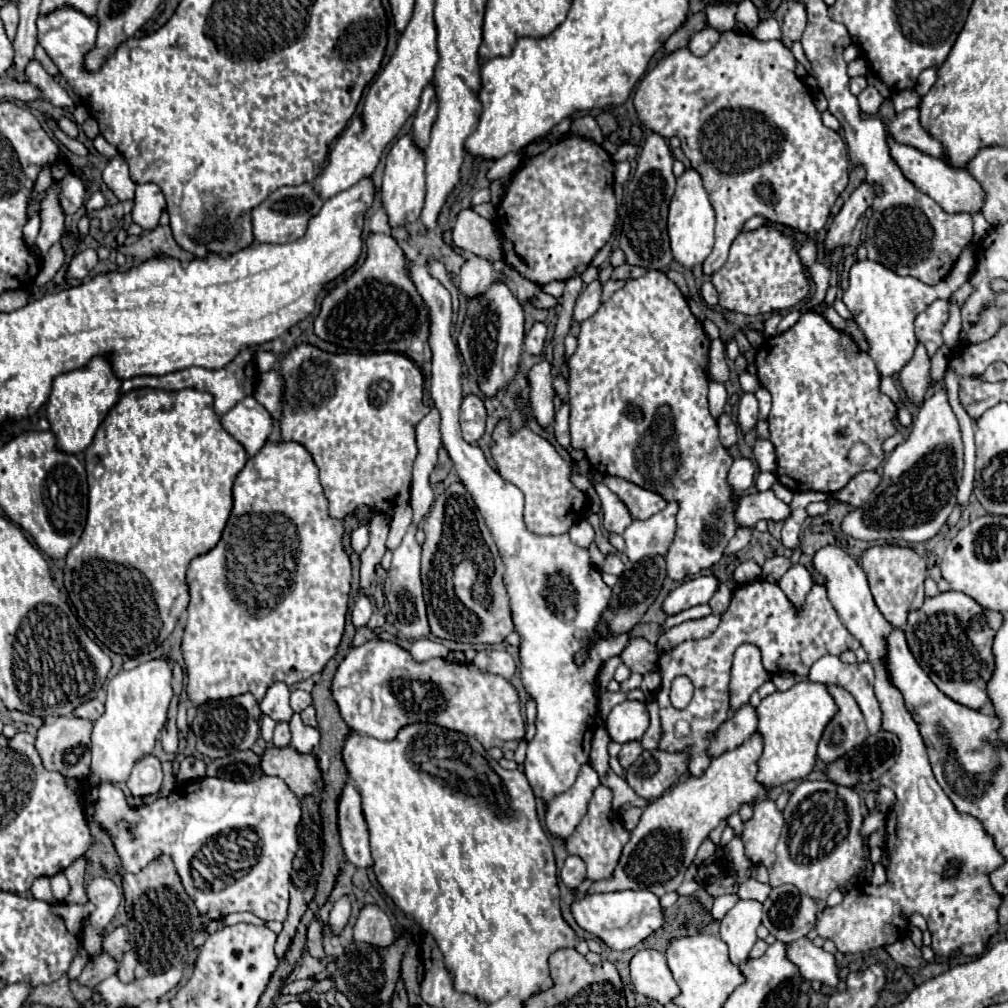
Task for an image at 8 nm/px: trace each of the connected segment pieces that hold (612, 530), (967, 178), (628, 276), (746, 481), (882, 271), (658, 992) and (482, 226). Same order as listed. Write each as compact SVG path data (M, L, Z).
M583 472L585 476L589 476L591 484L595 486L599 498L601 498L601 504L603 504L603 526L609 534L623 534L625 528L633 522L633 518L629 516L625 504L599 480L595 480L589 472Z
M887 134L887 146L889 146L889 154L891 158L897 162L897 166L901 168L903 176L913 182L913 186L917 190L921 190L923 194L931 196L945 212L979 212L983 206L983 190L979 186L979 182L963 168L951 168L945 160L933 158L929 154L919 152L913 146L905 146L897 140L893 140L893 136Z
M623 264L619 268L613 270L611 274L611 280L633 280L633 278L639 278L643 276L647 270L645 268L637 268L637 266L629 266L629 264Z
M737 458L729 470L727 480L737 494L743 494L755 482L755 476L757 476L755 462L751 458Z
M969 242L959 260L955 262L953 270L947 274L945 280L941 280L937 286L927 286L917 278L903 278L899 274L893 274L893 270L881 266L873 260L857 260L851 266L849 272L849 288L843 294L843 302L853 314L853 320L863 330L865 338L869 340L869 356L875 360L877 370L881 376L893 376L897 374L905 362L913 356L913 350L917 346L917 338L913 332L913 322L919 312L923 312L933 300L937 298L949 298L963 282L969 280L973 268L975 268L975 242Z
M649 948L639 950L629 962L629 970L635 990L647 998L657 1000L659 1004L667 1004L679 994L663 952Z
M461 210L455 218L455 226L453 226L453 244L477 254L479 258L489 258L489 262L493 262L493 270L495 270L495 282L507 282L505 274L503 274L503 256L501 256L501 242L499 242L499 234L493 228L493 222L489 222L487 218L475 214L473 210Z

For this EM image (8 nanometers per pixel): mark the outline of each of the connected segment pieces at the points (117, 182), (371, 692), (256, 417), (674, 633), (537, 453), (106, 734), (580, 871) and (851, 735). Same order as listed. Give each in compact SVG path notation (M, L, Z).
M117 154L115 158L111 158L111 162L107 164L107 168L103 170L103 180L115 192L115 196L119 200L129 200L129 196L134 198L135 183L129 180L127 162L121 158L121 154Z
M381 638L351 648L337 668L331 692L345 724L377 740L393 740L399 728L419 720L475 736L485 750L525 736L519 696L511 682L445 658L417 662L407 650Z
M253 396L243 398L235 408L221 416L221 424L249 456L259 454L273 430L271 414Z
M711 614L707 618L701 618L701 620L689 620L689 622L683 622L679 626L675 626L673 630L669 630L667 634L663 634L657 642L657 650L659 654L671 650L673 646L677 646L679 642L683 640L697 640L697 638L707 638L709 634L713 634L713 630L717 630L717 624L719 624L719 616Z
M503 420L497 424L491 442L491 454L497 464L499 474L515 484L525 494L525 524L535 534L563 534L569 532L585 510L585 494L569 482L573 472L573 462L563 460L557 450L539 434L529 428L511 432L509 424Z
M167 656L143 662L133 670L121 670L107 684L105 712L93 724L93 770L107 782L125 782L133 764L151 754L161 728L167 722L167 708L173 698L171 662Z
M567 856L561 870L561 880L569 890L577 890L577 886L585 880L585 862L579 856Z
M825 684L825 686L829 694L835 698L837 714L823 730L817 748L817 758L829 764L841 758L843 754L847 754L851 748L859 746L869 736L869 732L855 698L841 686L833 686L833 684Z

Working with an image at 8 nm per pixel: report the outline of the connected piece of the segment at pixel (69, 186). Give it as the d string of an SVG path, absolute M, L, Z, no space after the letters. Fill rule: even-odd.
M67 174L63 180L61 180L61 206L65 210L65 214L75 214L77 210L83 208L83 202L85 202L85 186L81 182L81 178L77 174Z

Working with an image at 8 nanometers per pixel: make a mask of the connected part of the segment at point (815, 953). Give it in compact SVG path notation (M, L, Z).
M799 938L785 944L787 958L797 966L799 974L807 980L819 980L829 986L837 986L837 962L833 954L817 948L809 938Z

